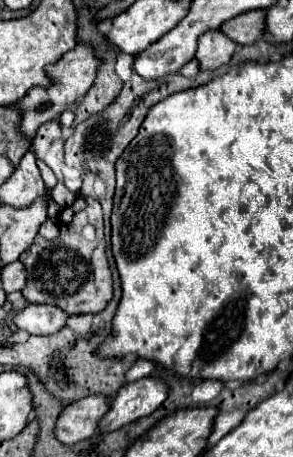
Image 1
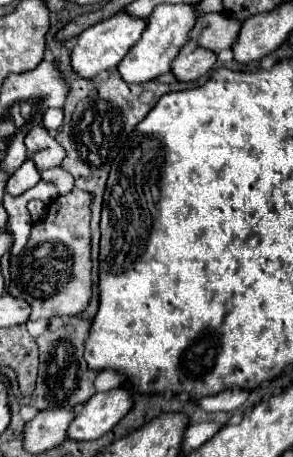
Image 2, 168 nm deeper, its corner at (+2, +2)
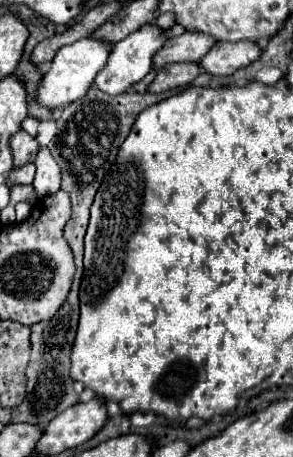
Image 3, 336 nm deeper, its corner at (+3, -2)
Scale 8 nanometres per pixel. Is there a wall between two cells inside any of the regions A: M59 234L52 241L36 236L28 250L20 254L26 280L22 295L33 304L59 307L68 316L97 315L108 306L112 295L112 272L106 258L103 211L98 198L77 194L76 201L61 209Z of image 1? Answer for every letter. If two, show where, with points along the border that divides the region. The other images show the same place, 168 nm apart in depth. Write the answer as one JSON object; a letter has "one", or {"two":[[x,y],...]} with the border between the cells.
{"A":"one"}

